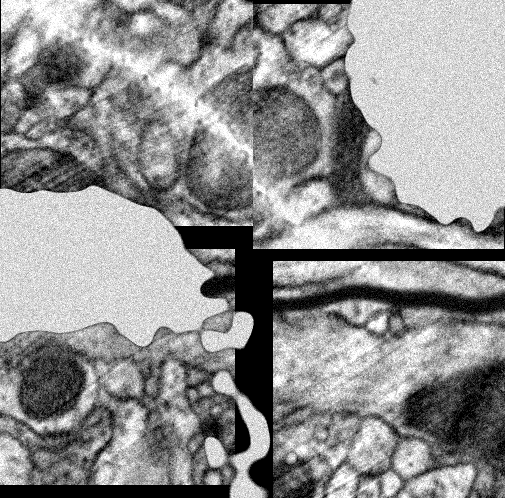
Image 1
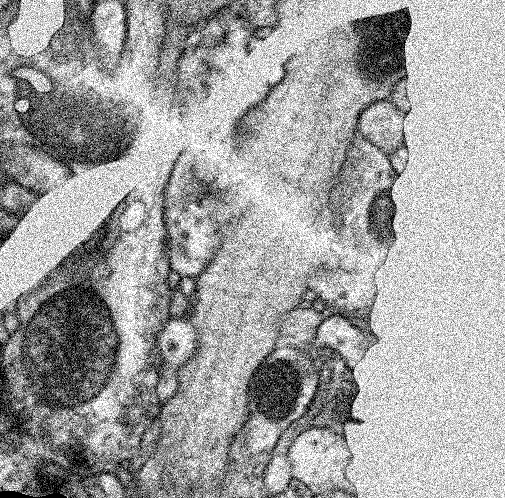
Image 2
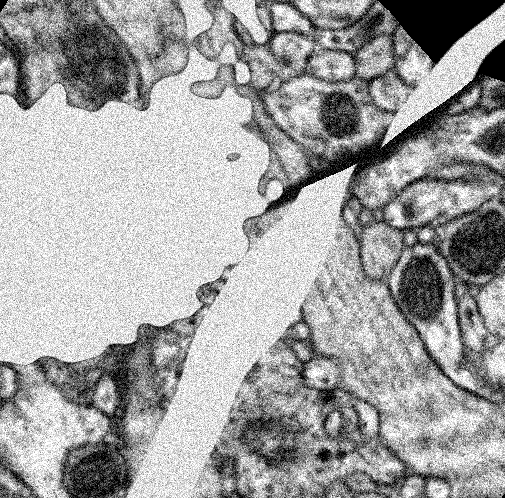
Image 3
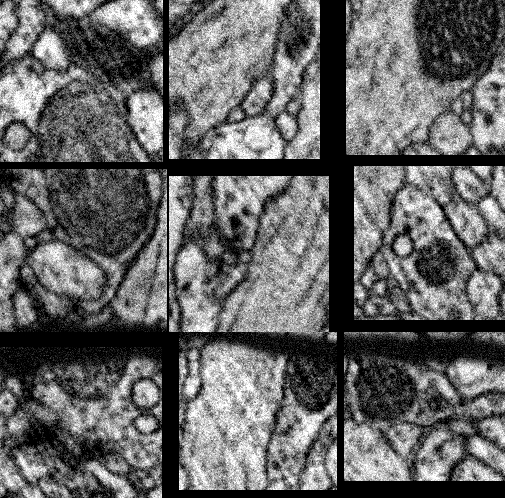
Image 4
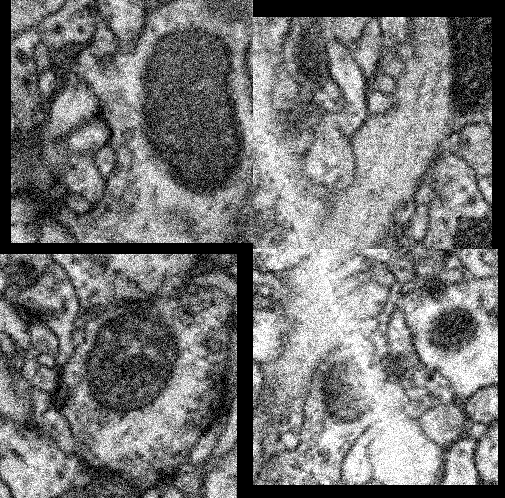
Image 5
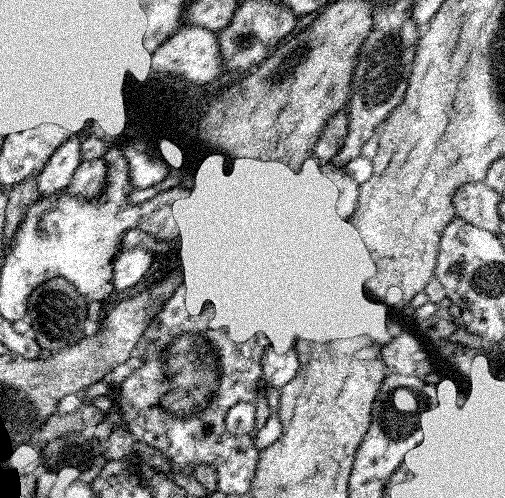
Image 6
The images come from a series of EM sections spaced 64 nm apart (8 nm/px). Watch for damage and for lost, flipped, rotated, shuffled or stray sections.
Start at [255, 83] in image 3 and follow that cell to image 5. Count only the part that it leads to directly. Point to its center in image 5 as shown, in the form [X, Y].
[476, 143]

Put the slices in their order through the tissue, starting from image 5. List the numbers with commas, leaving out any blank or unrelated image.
5, 1, 2, 4, 6, 3

